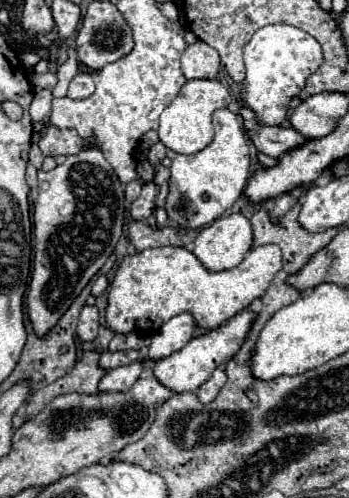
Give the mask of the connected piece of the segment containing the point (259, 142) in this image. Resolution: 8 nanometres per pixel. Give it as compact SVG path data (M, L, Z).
M242 107L242 117L244 117L244 127L248 129L250 139L254 141L256 149L260 153L266 153L270 157L280 159L284 153L302 147L308 139L302 137L296 129L292 127L270 127L270 125L262 125L254 113L250 113L248 109Z

